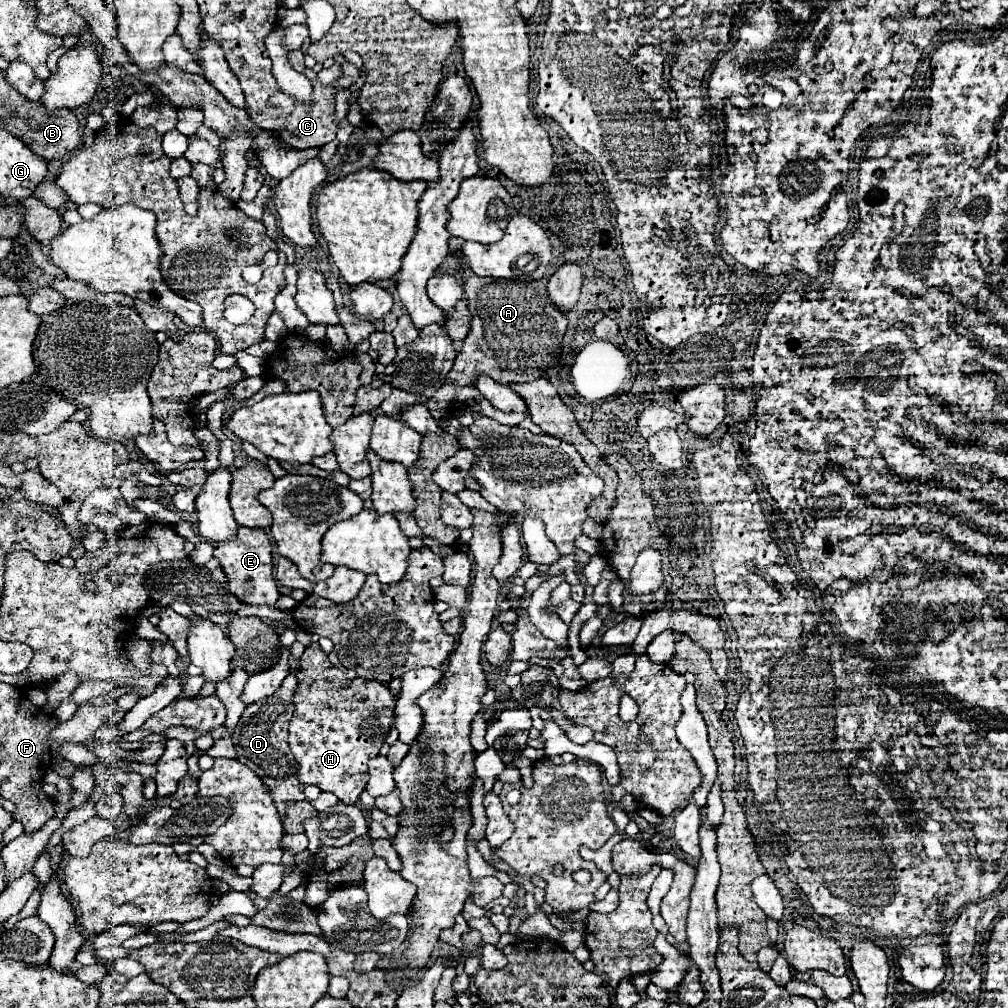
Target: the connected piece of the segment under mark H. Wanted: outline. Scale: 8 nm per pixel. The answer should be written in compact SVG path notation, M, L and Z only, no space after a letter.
M310 644L302 658L300 658L300 670L296 672L298 686L294 692L294 714L290 720L290 738L288 744L294 752L294 758L298 762L298 774L296 778L302 784L314 784L324 792L334 793L340 802L346 805L353 805L359 799L362 790L368 782L366 762L374 756L378 756L386 734L394 726L394 706L396 696L392 690L376 680L364 680L344 678L344 671L333 667L328 662L326 654L320 650L318 644Z

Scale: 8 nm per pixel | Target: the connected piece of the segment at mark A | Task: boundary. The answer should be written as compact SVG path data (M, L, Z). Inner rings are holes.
M450 236L448 248L450 248L450 256L456 254L456 258L460 258L460 272L462 272L460 280L462 280L464 296L468 300L468 310L474 316L470 322L470 332L462 340L454 366L446 382L436 390L436 396L416 398L416 394L408 394L404 390L394 388L392 394L380 404L382 412L396 420L402 420L404 408L414 404L428 406L432 418L436 420L450 418L460 406L456 400L456 392L464 386L474 386L474 380L480 378L480 374L488 374L492 380L500 382L502 386L534 382L534 378L546 376L546 372L558 364L558 358L562 352L566 316L548 302L546 294L540 294L534 286L520 280L478 278L470 270L468 258L464 258L462 254L462 240L456 236Z

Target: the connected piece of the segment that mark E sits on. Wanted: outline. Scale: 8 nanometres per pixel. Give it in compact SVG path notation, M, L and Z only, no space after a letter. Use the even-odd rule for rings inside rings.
M240 526L238 528L238 538L232 542L222 542L216 544L214 556L220 560L220 566L228 578L228 588L240 602L244 604L264 604L264 606L274 606L276 600L280 598L276 580L274 580L272 565L272 546L262 528L248 528Z

